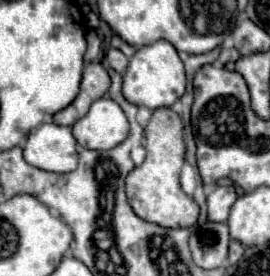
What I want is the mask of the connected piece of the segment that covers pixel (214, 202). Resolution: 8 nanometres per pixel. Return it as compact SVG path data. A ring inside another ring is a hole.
M216 186L208 198L206 198L206 204L208 204L208 220L212 222L226 222L228 218L228 212L232 208L232 204L236 202L236 190L232 186Z

